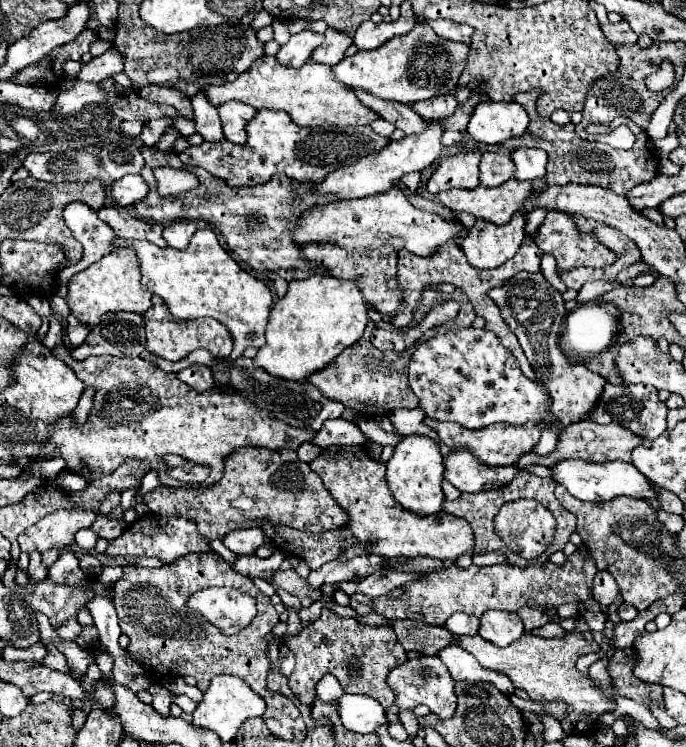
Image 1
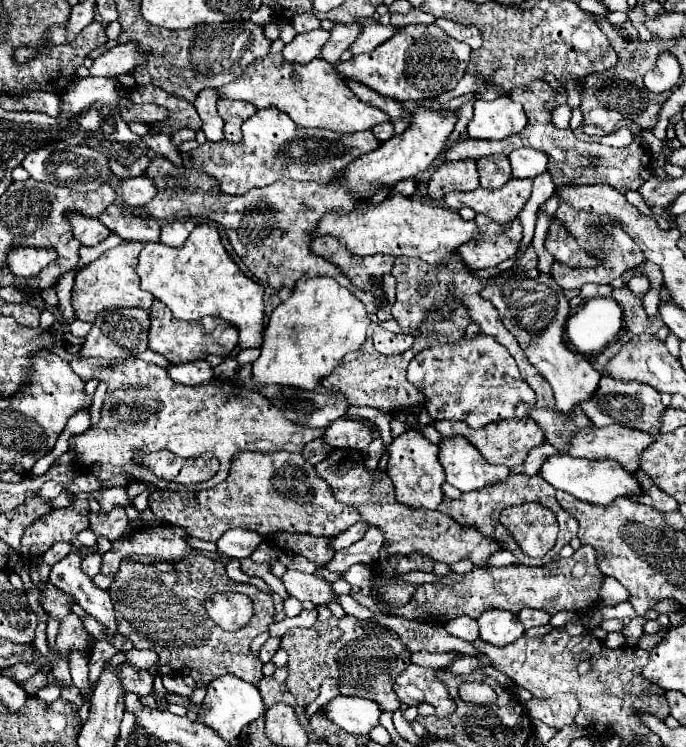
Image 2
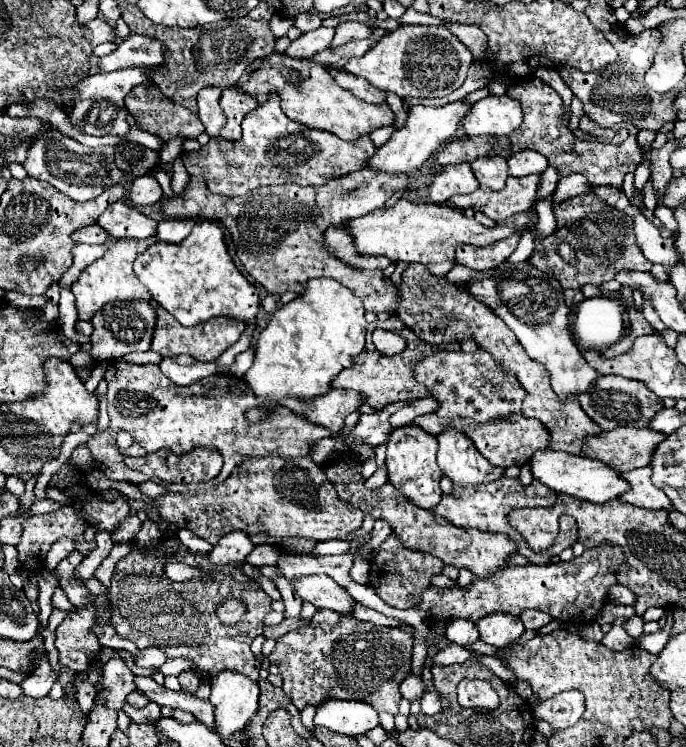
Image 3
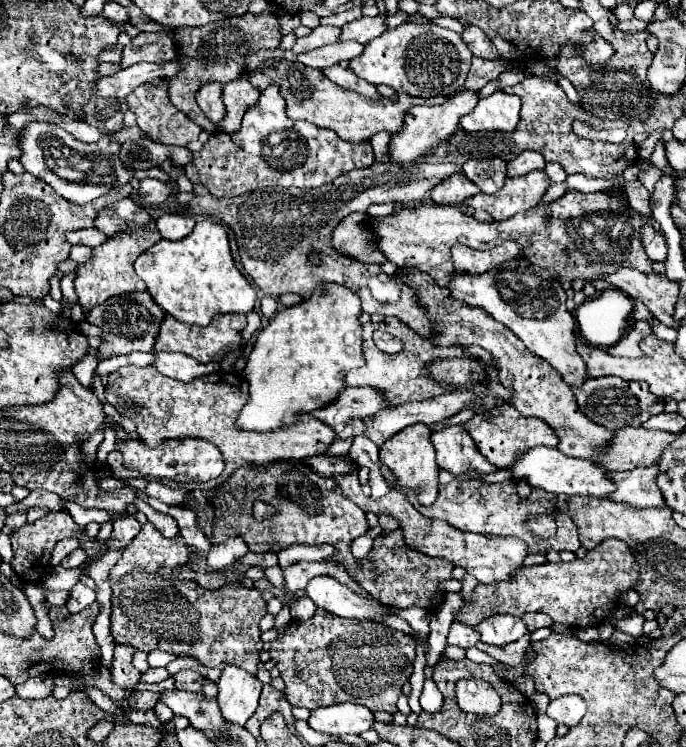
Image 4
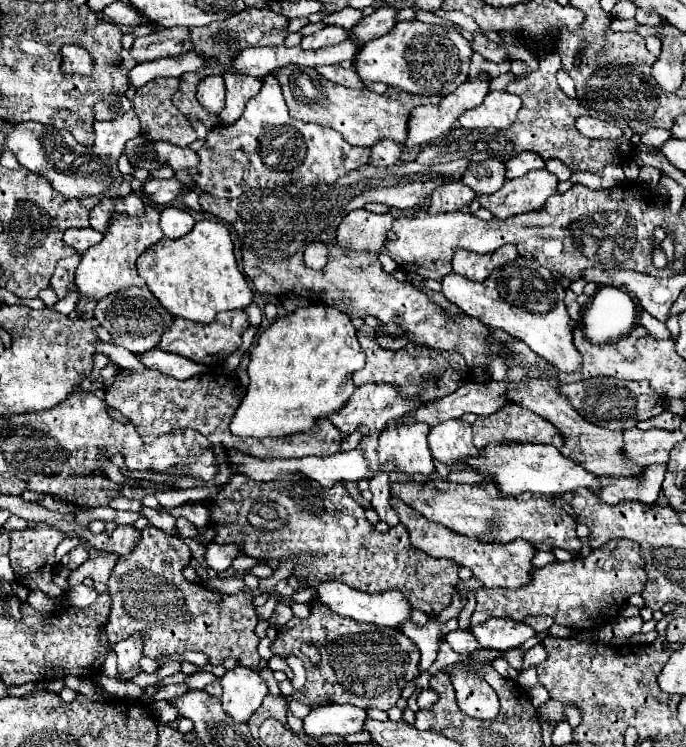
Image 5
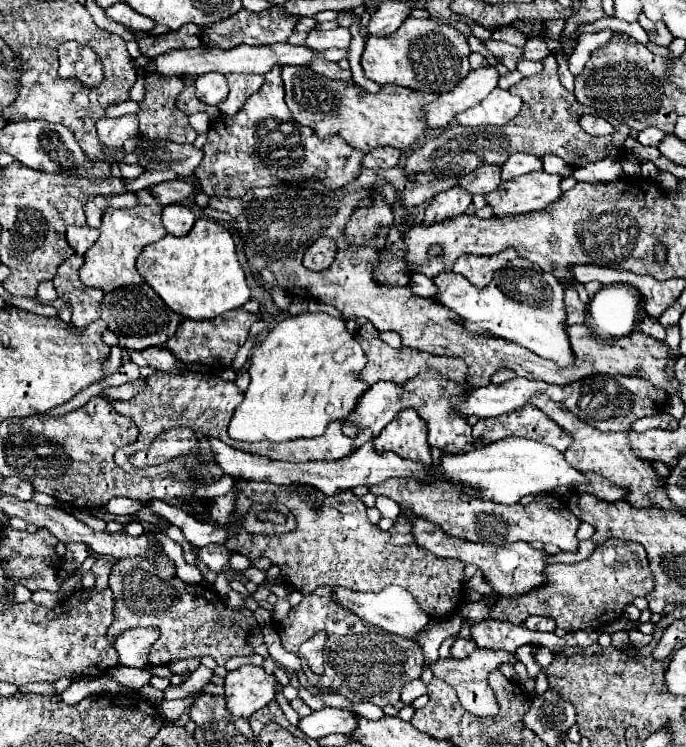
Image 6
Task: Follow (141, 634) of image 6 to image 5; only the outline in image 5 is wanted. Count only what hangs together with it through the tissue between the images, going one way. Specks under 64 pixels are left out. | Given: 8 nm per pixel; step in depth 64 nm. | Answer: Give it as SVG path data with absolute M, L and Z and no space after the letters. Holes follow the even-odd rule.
M138 636L126 638L126 640L118 642L118 644L114 644L114 652L118 656L120 680L130 682L140 672L138 660L142 658L142 640Z

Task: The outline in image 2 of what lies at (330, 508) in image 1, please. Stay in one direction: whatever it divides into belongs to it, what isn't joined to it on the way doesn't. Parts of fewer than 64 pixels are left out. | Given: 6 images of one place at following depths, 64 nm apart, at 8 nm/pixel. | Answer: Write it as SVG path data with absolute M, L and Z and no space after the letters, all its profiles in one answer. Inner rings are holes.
M238 452L224 480L224 490L200 490L198 496L196 492L154 490L148 506L158 522L184 526L194 538L212 542L232 528L254 530L260 536L274 536L278 530L338 536L360 518L354 508L334 498L330 486L302 454L292 452Z

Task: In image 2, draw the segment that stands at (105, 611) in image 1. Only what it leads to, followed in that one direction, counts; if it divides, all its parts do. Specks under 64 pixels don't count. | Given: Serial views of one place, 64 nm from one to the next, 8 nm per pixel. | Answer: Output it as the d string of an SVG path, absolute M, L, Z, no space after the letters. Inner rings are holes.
M76 552L64 556L60 562L52 566L50 582L56 588L72 594L72 598L104 626L104 634L112 640L118 634L118 624L114 618L114 606L110 594L100 590L92 582L92 578L88 578L80 570L80 560L82 558Z

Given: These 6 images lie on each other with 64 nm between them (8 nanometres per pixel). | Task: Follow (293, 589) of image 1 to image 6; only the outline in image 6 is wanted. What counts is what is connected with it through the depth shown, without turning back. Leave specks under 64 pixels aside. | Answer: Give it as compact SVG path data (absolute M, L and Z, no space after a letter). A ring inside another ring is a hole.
M334 586L332 592L332 602L336 602L340 608L356 614L358 618L362 618L368 624L374 624L386 632L404 636L404 638L416 638L416 634L420 630L426 628L426 624L430 622L430 616L426 612L422 612L420 606L416 606L416 600L400 586L388 586L378 594L368 594L368 592L352 592L348 588L340 588Z

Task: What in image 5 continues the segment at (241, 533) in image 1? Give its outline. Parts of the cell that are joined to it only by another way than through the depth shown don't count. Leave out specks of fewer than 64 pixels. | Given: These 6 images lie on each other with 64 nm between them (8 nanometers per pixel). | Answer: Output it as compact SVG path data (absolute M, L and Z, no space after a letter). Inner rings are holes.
M210 542L206 546L204 558L206 558L208 566L220 574L232 564L232 560L240 554L240 550L242 548L238 544L216 544L216 542Z

